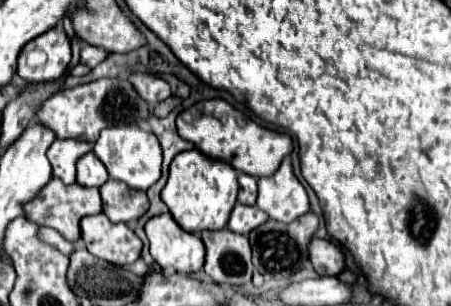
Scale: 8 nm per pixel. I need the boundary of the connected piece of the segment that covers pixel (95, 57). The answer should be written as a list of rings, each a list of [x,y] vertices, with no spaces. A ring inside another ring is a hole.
[[[84,44],[82,46],[82,54],[80,54],[80,62],[82,64],[88,64],[90,68],[98,66],[102,60],[106,60],[108,56],[108,50],[100,48],[100,46],[90,46],[90,44]]]

